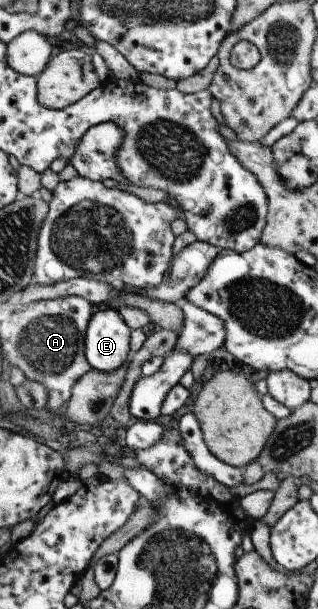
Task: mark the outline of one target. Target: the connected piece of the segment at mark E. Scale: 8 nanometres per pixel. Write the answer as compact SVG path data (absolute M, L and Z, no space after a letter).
M99 307L92 315L85 337L85 357L92 370L111 373L128 363L132 330L117 310Z

